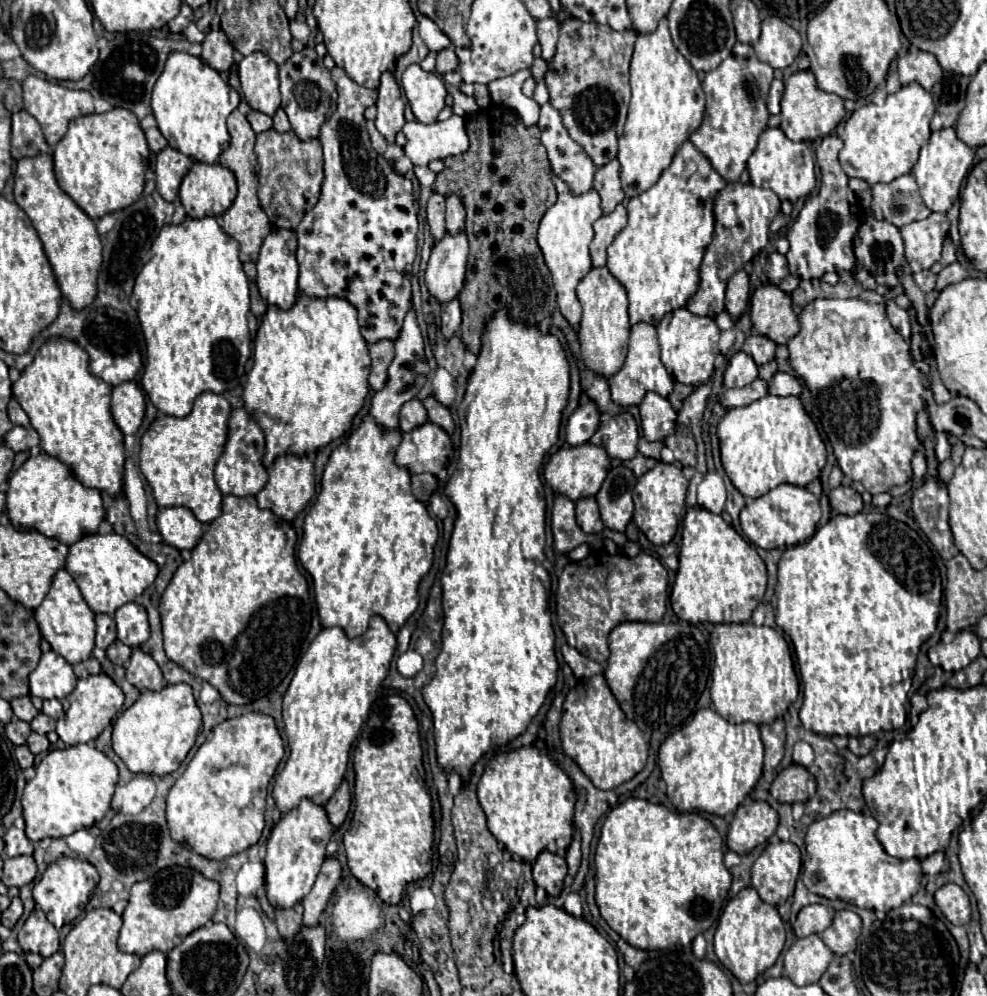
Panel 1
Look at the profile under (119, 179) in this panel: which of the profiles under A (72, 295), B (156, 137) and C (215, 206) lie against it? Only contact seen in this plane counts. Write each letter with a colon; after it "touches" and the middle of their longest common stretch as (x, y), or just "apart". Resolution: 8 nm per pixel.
A: touches (67, 193)
B: touches (147, 143)
C: apart

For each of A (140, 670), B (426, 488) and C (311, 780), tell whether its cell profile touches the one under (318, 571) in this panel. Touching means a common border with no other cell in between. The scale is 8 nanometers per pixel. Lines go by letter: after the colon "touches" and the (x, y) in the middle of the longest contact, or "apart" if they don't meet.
A: apart
B: touches (414, 495)
C: touches (366, 628)

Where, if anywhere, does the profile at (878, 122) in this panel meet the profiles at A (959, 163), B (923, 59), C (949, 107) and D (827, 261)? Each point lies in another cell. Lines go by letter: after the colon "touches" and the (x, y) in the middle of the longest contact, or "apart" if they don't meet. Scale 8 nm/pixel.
A: touches (919, 152)
B: touches (917, 83)
C: touches (934, 112)
D: touches (839, 161)

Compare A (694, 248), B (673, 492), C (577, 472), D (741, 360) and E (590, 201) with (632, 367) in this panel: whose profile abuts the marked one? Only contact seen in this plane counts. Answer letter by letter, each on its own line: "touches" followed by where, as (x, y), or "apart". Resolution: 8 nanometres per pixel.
A: touches (645, 322)
B: apart
C: apart
D: apart
E: apart

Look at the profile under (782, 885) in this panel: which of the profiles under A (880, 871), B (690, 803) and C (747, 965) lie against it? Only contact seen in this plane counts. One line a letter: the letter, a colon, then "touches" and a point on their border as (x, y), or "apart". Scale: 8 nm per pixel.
A: touches (801, 868)
B: apart
C: touches (760, 897)

